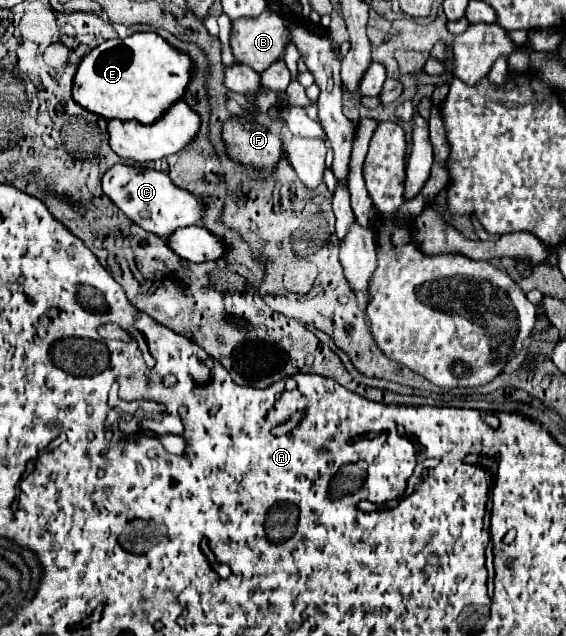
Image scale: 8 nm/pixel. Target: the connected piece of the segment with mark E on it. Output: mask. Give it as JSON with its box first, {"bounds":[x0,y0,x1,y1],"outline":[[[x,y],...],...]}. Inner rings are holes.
{"bounds":[73,31,193,123],"outline":[[[153,31],[145,33],[133,33],[127,39],[109,39],[103,41],[99,47],[91,49],[73,79],[73,99],[81,103],[81,107],[103,115],[105,119],[125,119],[125,121],[139,121],[139,123],[153,123],[165,111],[181,101],[187,93],[187,87],[193,79],[193,61],[187,53],[179,51],[177,47],[171,47],[161,35]]]}

